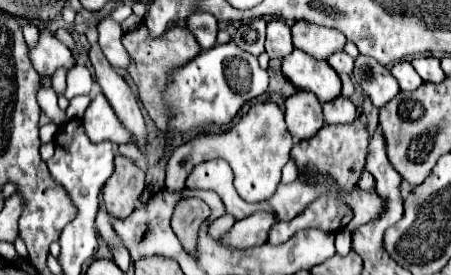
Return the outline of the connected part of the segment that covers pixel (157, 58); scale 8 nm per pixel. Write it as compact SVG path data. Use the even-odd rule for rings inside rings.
M138 25L136 29L124 33L122 37L122 45L124 49L128 51L132 63L128 65L128 75L132 77L132 81L136 83L138 87L138 97L144 105L144 109L148 111L150 119L154 121L154 125L160 129L160 131L166 131L168 127L168 115L164 111L164 101L160 99L162 97L162 89L168 81L168 71L180 67L182 63L188 63L196 53L200 53L200 45L196 43L194 35L188 31L188 27L170 27L166 29L160 37L152 37L146 29L146 25Z

